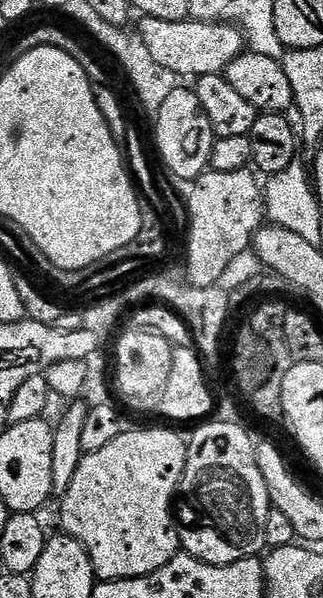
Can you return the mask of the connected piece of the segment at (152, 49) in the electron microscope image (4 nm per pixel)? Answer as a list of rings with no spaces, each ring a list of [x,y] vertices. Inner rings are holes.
[[[148,16],[142,17],[138,22],[140,24],[137,36],[149,48],[149,54],[152,55],[153,61],[160,66],[165,66],[166,70],[172,71],[179,78],[185,78],[185,76],[198,78],[205,74],[224,73],[229,62],[233,62],[233,58],[237,58],[245,50],[245,37],[233,24],[194,18],[181,22],[161,22],[161,18],[149,18]]]

